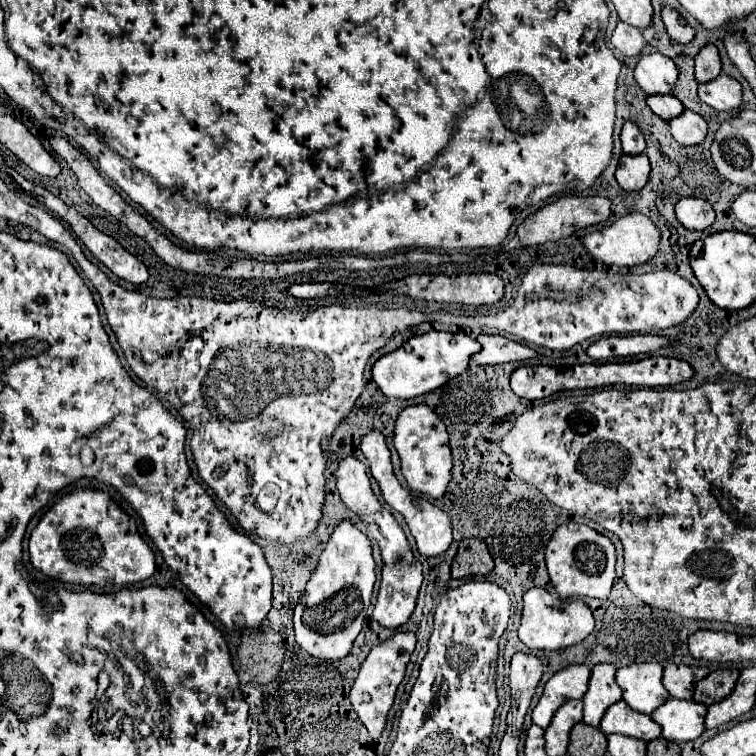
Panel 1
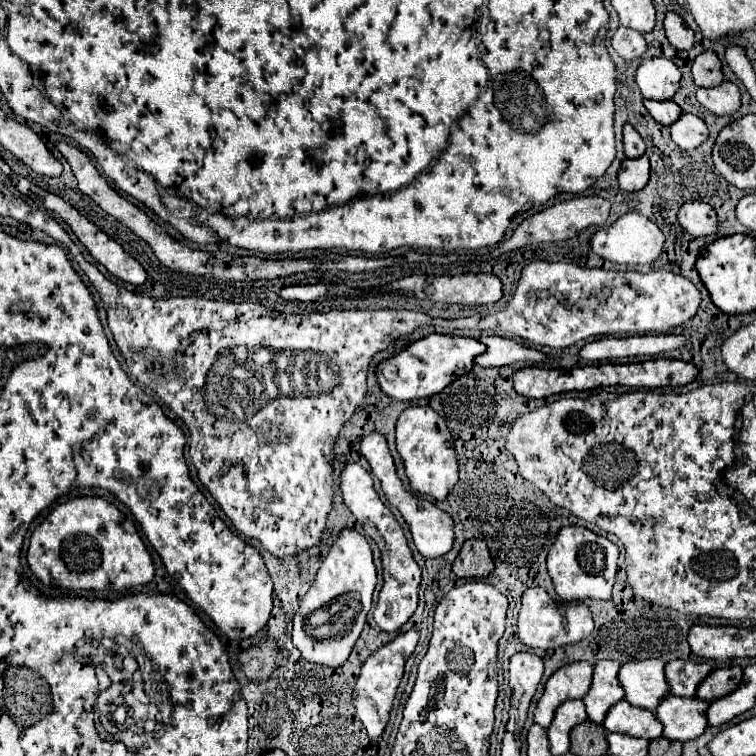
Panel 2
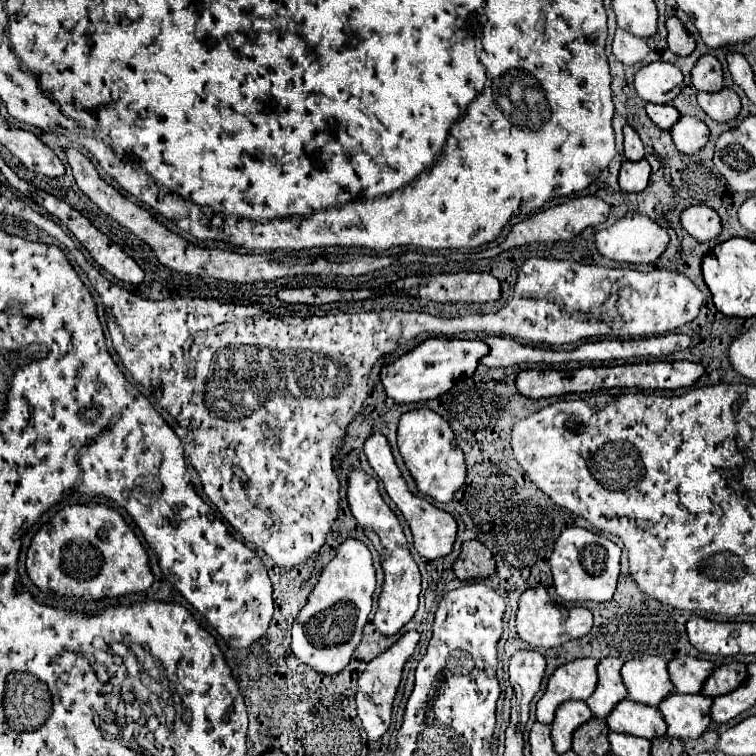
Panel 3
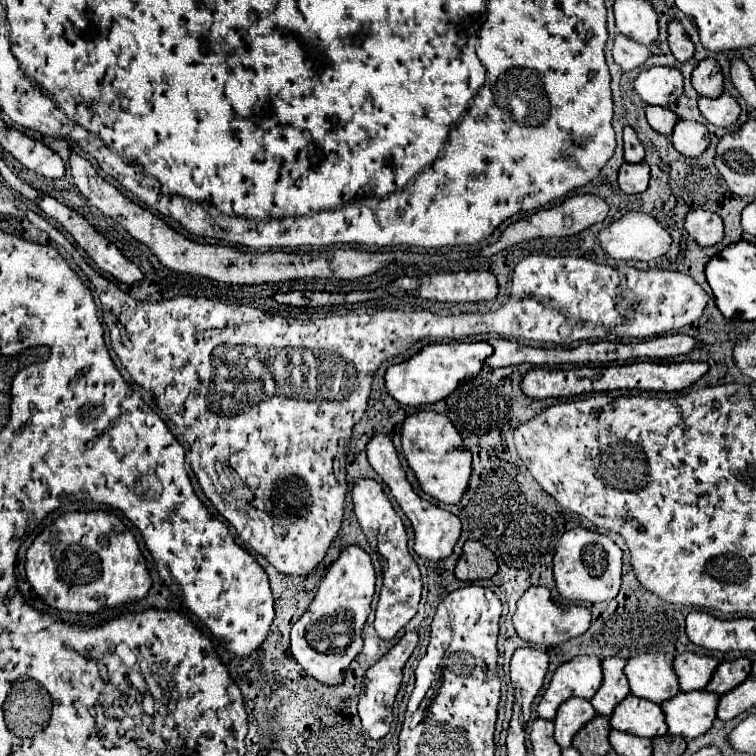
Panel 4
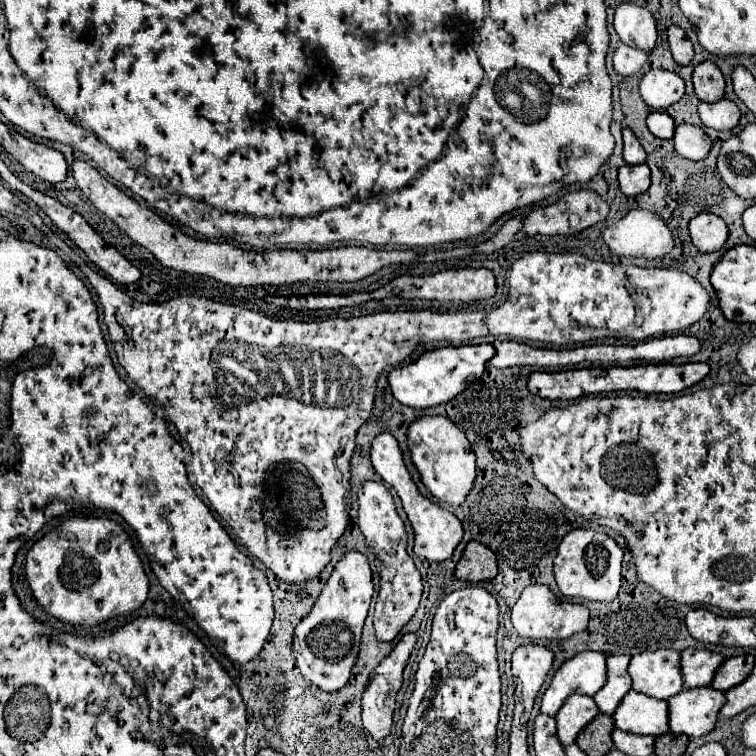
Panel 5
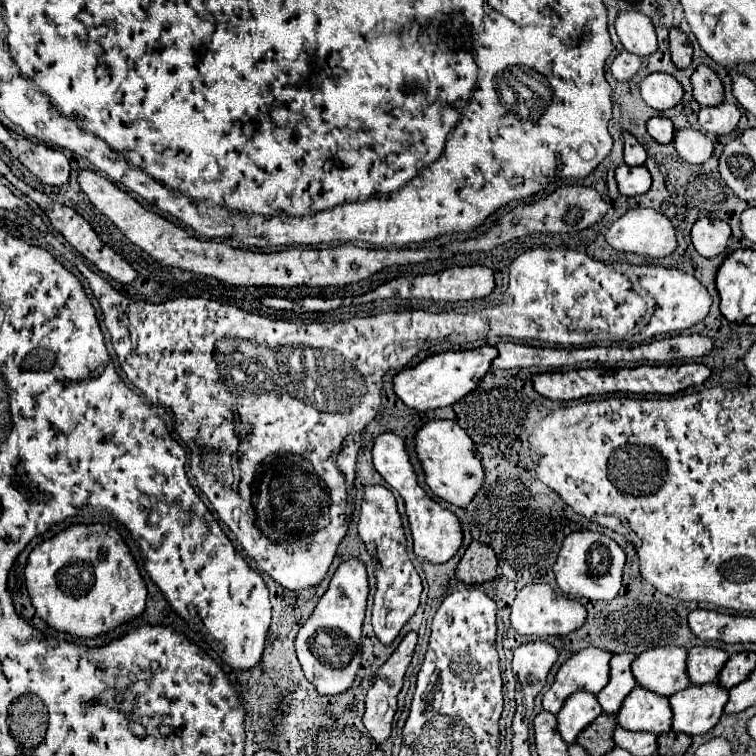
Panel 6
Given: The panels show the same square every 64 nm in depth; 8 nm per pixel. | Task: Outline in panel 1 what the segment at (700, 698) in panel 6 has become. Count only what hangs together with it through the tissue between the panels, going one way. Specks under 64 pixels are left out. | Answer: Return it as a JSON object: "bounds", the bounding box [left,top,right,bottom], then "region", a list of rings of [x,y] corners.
{"bounds":[650,698,706,742],"region":[[[668,698],[660,708],[656,708],[650,718],[660,724],[662,728],[662,738],[664,740],[672,740],[672,742],[690,742],[690,740],[696,740],[702,732],[704,732],[704,718],[706,718],[706,706],[698,704],[698,702],[692,702],[692,700],[674,700],[674,698]]]}

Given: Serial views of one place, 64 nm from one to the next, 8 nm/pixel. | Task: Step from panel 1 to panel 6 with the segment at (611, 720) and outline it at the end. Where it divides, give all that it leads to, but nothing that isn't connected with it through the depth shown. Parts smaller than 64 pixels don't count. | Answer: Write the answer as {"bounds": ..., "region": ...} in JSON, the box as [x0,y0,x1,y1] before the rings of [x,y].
{"bounds":[616,686,672,734],"region":[[[636,686],[622,702],[622,708],[616,714],[618,726],[632,732],[652,732],[664,734],[670,732],[672,710],[668,698],[662,698],[650,690]]]}

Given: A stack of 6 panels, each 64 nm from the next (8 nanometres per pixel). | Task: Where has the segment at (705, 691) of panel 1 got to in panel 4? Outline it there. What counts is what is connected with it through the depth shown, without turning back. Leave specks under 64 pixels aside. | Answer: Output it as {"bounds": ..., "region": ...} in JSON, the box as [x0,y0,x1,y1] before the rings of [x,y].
{"bounds":[706,658,752,694],"region":[[[738,658],[732,662],[724,662],[716,668],[716,672],[712,674],[712,680],[708,682],[706,690],[708,692],[716,692],[716,694],[726,694],[732,688],[736,688],[738,684],[742,684],[748,674],[750,674],[750,666],[752,662],[748,658]]]}

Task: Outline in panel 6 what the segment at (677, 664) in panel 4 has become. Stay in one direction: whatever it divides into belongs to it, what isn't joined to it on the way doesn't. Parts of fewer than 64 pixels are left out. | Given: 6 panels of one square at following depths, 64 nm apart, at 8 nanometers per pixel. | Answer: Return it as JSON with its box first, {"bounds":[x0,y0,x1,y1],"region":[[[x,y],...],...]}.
{"bounds":[686,646,728,686],"region":[[[712,646],[690,648],[686,658],[686,674],[690,678],[690,684],[700,686],[700,684],[716,682],[716,676],[722,670],[726,660],[728,654],[720,648],[712,648]]]}

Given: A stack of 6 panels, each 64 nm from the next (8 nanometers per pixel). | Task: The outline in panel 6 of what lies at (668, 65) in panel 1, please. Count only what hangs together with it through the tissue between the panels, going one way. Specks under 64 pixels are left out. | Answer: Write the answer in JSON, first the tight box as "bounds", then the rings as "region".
{"bounds":[640,72,684,112],"region":[[[666,72],[648,74],[640,84],[640,92],[644,102],[658,112],[676,106],[684,94],[682,84],[672,74]]]}

